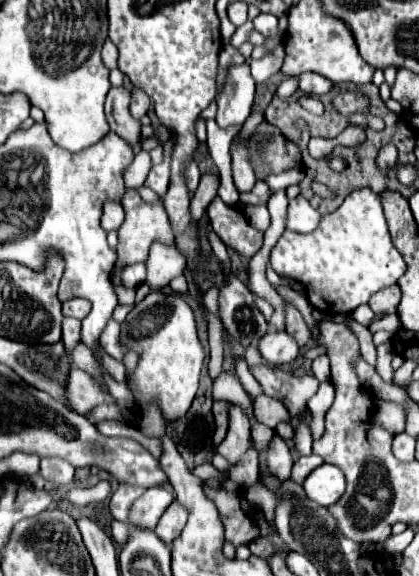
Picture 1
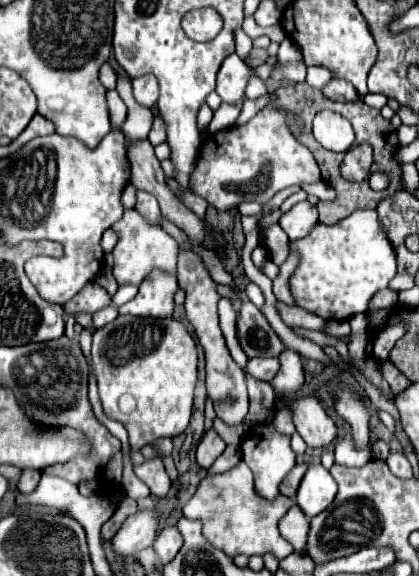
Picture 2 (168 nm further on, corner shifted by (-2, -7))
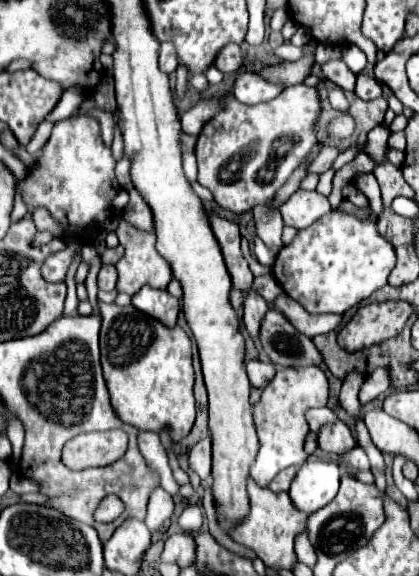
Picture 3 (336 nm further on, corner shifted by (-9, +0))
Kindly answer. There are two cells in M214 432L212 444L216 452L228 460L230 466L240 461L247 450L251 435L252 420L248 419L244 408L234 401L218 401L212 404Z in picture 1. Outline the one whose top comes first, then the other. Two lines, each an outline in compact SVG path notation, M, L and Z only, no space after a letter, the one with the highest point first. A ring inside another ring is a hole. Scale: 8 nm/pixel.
M218 401L212 404L212 413L214 418L214 432L212 437L212 444L219 446L227 435L228 420L229 420L229 402Z
M234 401L229 402L229 420L227 435L223 442L216 446L216 452L228 460L230 466L240 461L240 457L247 450L251 435L252 420L248 419L244 408L240 408Z

